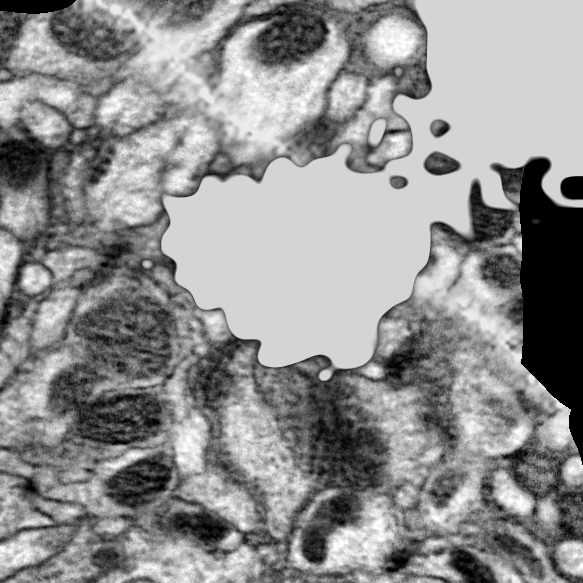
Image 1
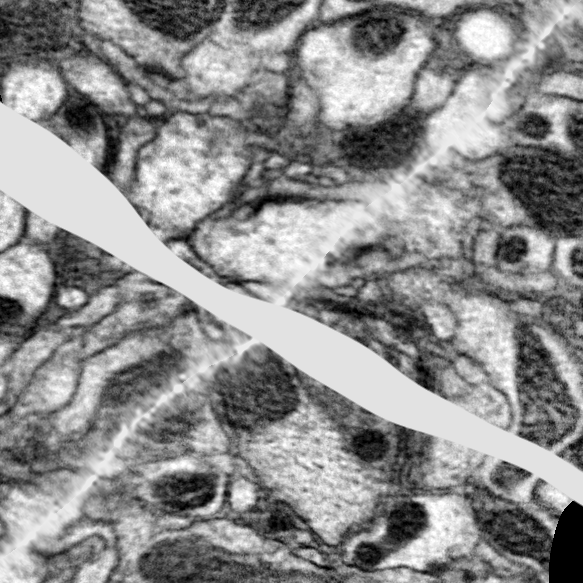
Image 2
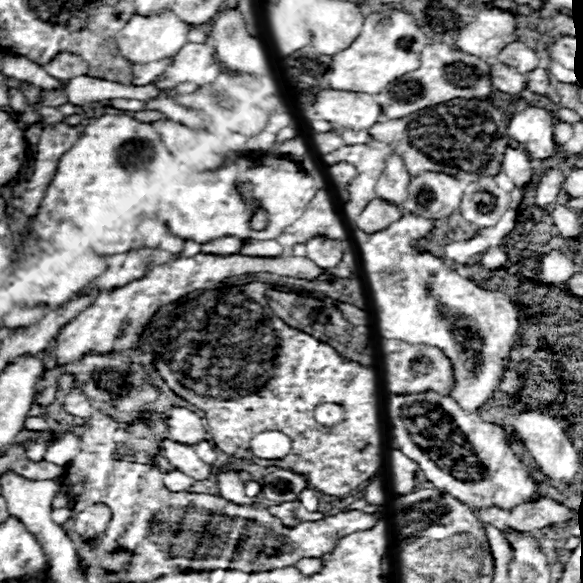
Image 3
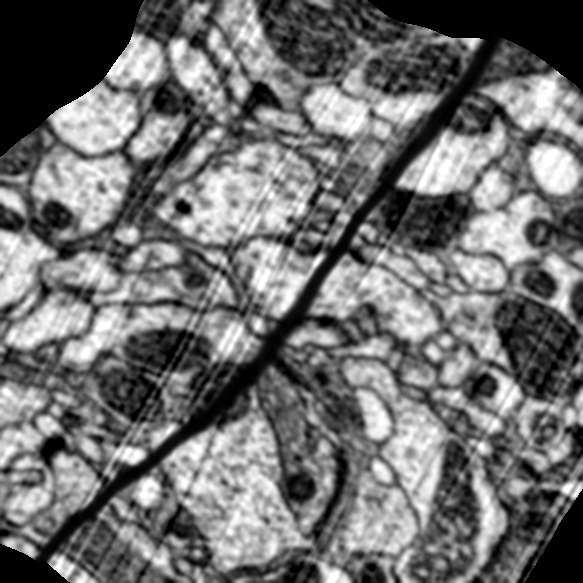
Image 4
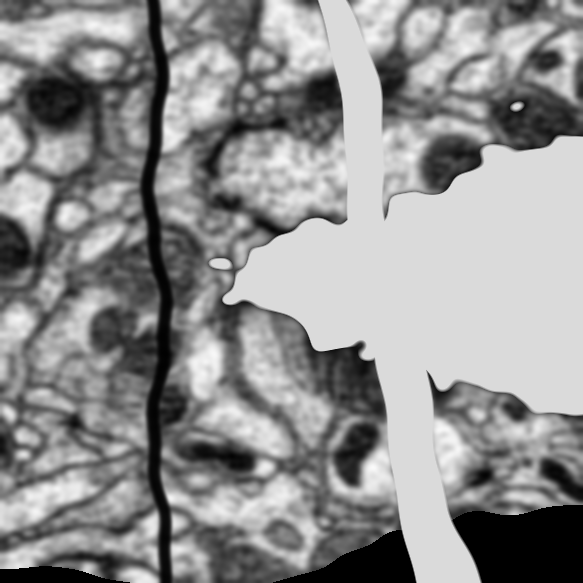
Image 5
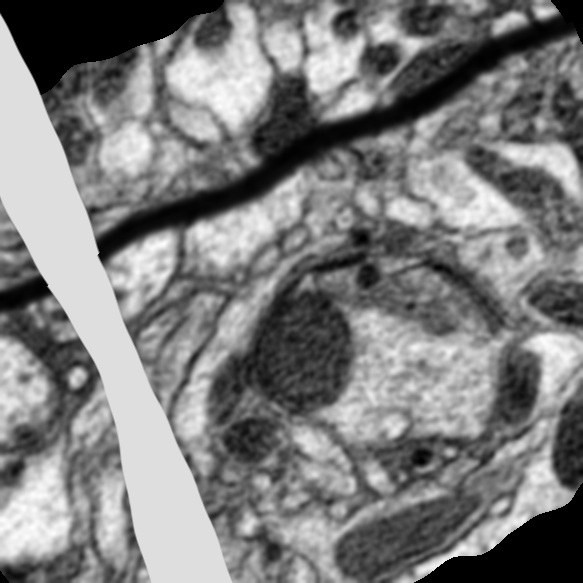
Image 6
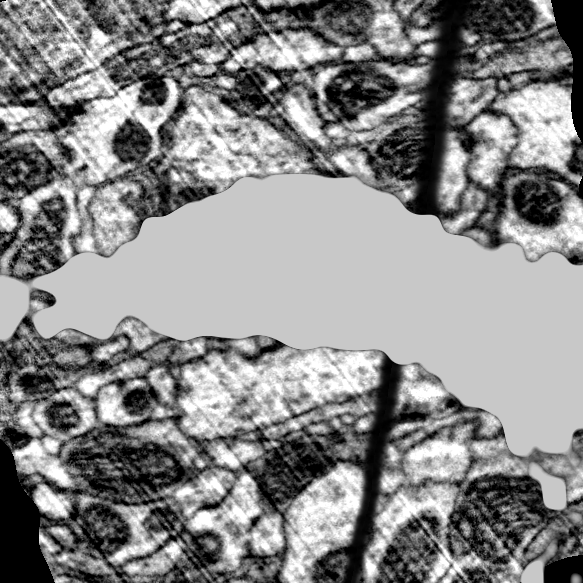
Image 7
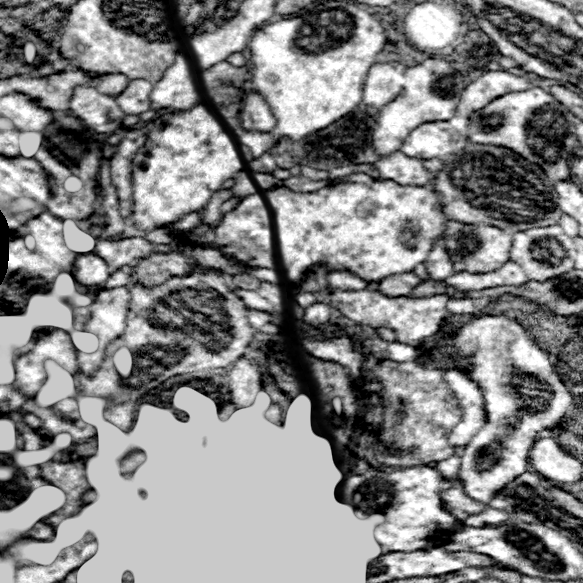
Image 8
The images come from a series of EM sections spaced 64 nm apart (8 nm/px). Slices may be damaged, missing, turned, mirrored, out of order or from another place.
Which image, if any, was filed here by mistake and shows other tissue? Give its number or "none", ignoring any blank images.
none

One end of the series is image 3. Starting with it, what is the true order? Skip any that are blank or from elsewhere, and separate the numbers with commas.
3, 6, 4, 2, 7, 8, 1, 5

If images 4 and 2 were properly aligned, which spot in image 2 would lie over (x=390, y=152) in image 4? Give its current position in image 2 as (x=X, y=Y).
(x=287, y=79)

